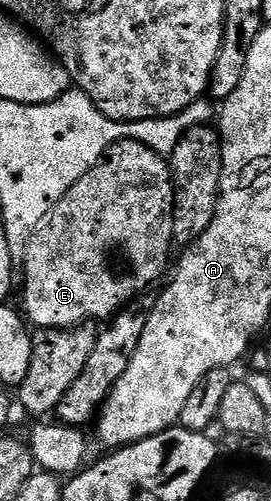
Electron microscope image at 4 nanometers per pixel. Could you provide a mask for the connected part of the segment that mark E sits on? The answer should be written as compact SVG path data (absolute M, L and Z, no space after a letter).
M120 139L105 150L105 156L39 221L35 233L31 233L31 241L23 248L24 318L37 329L72 329L97 321L93 319L108 321L132 300L144 296L152 283L166 278L170 270L169 250L174 247L172 166L166 156L155 153L147 145L134 139Z

